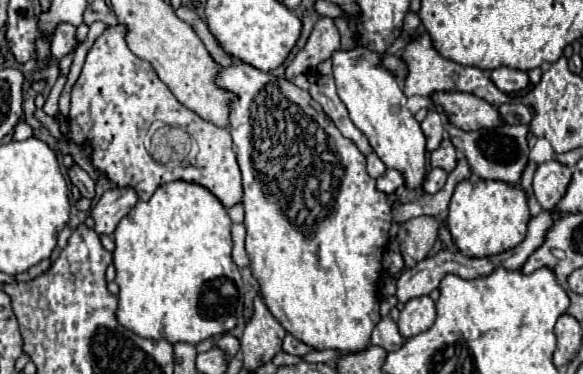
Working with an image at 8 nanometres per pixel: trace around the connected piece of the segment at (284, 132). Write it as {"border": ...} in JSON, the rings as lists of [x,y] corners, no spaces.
{"border":[[[236,62],[230,68],[220,68],[220,74],[216,78],[218,86],[232,90],[238,100],[230,104],[230,134],[234,144],[238,146],[236,156],[242,170],[242,186],[244,186],[244,224],[246,224],[246,252],[250,256],[250,270],[254,278],[260,284],[260,296],[272,316],[284,326],[288,334],[304,342],[306,346],[312,346],[314,350],[336,350],[340,356],[354,354],[360,350],[366,350],[370,346],[370,334],[374,326],[380,322],[380,298],[378,298],[378,278],[382,272],[382,256],[388,244],[388,230],[392,226],[392,206],[386,202],[386,194],[376,188],[376,180],[368,176],[366,172],[366,158],[356,148],[356,144],[340,134],[340,130],[334,126],[334,122],[324,114],[318,102],[312,100],[312,96],[298,88],[294,82],[288,82],[284,78],[276,78],[268,72],[260,72],[244,62]]]}

